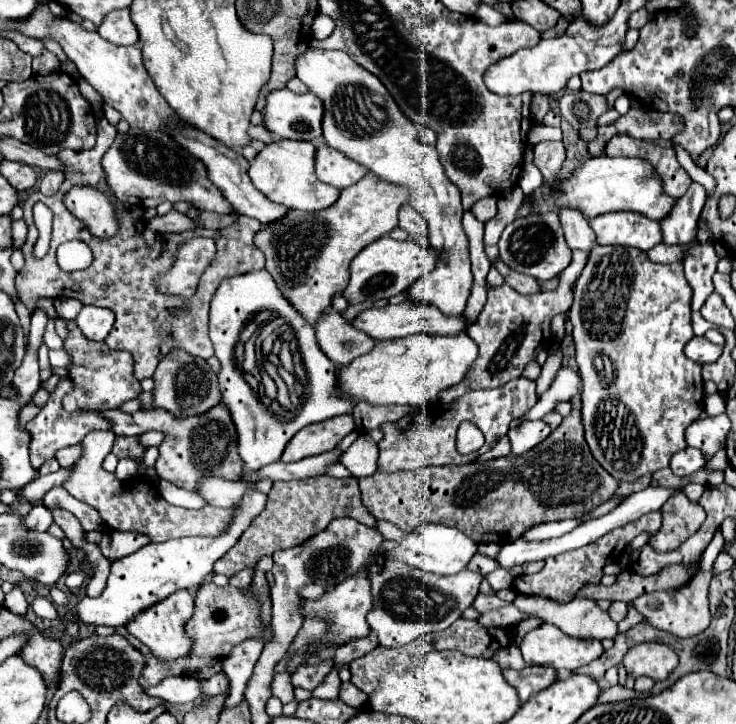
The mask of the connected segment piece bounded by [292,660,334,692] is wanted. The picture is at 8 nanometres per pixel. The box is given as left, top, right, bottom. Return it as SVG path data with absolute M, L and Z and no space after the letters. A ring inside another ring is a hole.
M326 660L326 662L318 664L318 666L306 666L306 664L298 666L294 670L294 674L292 674L292 686L312 692L324 680L324 676L330 672L332 664L334 664L332 660Z

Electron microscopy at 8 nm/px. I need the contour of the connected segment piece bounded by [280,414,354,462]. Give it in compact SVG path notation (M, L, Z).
M342 414L336 418L328 418L324 422L310 424L302 428L290 442L282 454L282 462L298 462L308 456L316 456L322 452L330 452L336 444L354 430L354 418L350 414Z

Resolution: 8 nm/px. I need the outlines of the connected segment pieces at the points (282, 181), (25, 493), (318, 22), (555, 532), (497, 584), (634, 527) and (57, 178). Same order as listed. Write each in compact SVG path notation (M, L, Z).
M276 140L268 146L264 146L262 152L252 160L252 166L248 170L254 186L272 202L282 204L286 208L298 208L298 210L322 210L332 206L340 190L332 188L330 184L324 184L314 174L314 144L312 142L296 142L296 140Z
M70 466L70 468L60 468L58 472L48 474L48 476L38 476L38 478L32 480L30 484L26 484L22 490L16 490L16 496L18 496L18 500L36 504L36 502L40 502L40 500L46 496L46 492L48 492L50 488L62 486L64 480L66 480L66 476L70 476L72 472L74 472L74 466Z
M318 14L312 22L312 34L316 40L326 40L334 32L334 28L336 28L334 20L326 14Z
M564 520L564 522L548 522L548 524L538 524L536 528L530 528L522 538L524 540L540 540L540 538L554 538L554 536L562 536L570 530L574 530L576 526L580 526L582 520Z
M498 568L498 570L490 572L490 574L486 576L486 580L490 582L490 586L492 586L496 592L502 590L502 588L510 588L510 584L512 584L512 576L510 576L504 568Z
M652 512L648 516L642 516L638 522L632 522L624 528L618 528L618 530L612 530L610 534L598 538L592 544L586 544L586 546L570 550L570 552L562 552L558 556L550 556L546 560L546 566L538 574L516 578L514 588L520 594L534 594L534 596L544 596L544 598L552 598L552 600L570 600L582 586L598 584L602 580L602 568L610 562L616 562L634 536L656 534L660 530L660 522L662 522L660 512Z
M46 170L46 172L42 174L42 178L40 178L38 190L40 190L44 196L52 196L52 194L58 190L58 186L62 184L62 180L64 180L64 174L62 174L62 172L58 172L58 170Z

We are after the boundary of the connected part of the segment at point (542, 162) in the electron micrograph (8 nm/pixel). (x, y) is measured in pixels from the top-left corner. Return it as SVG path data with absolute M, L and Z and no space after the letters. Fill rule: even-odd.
M540 142L534 146L534 164L540 168L546 184L558 184L558 170L564 162L562 142Z

